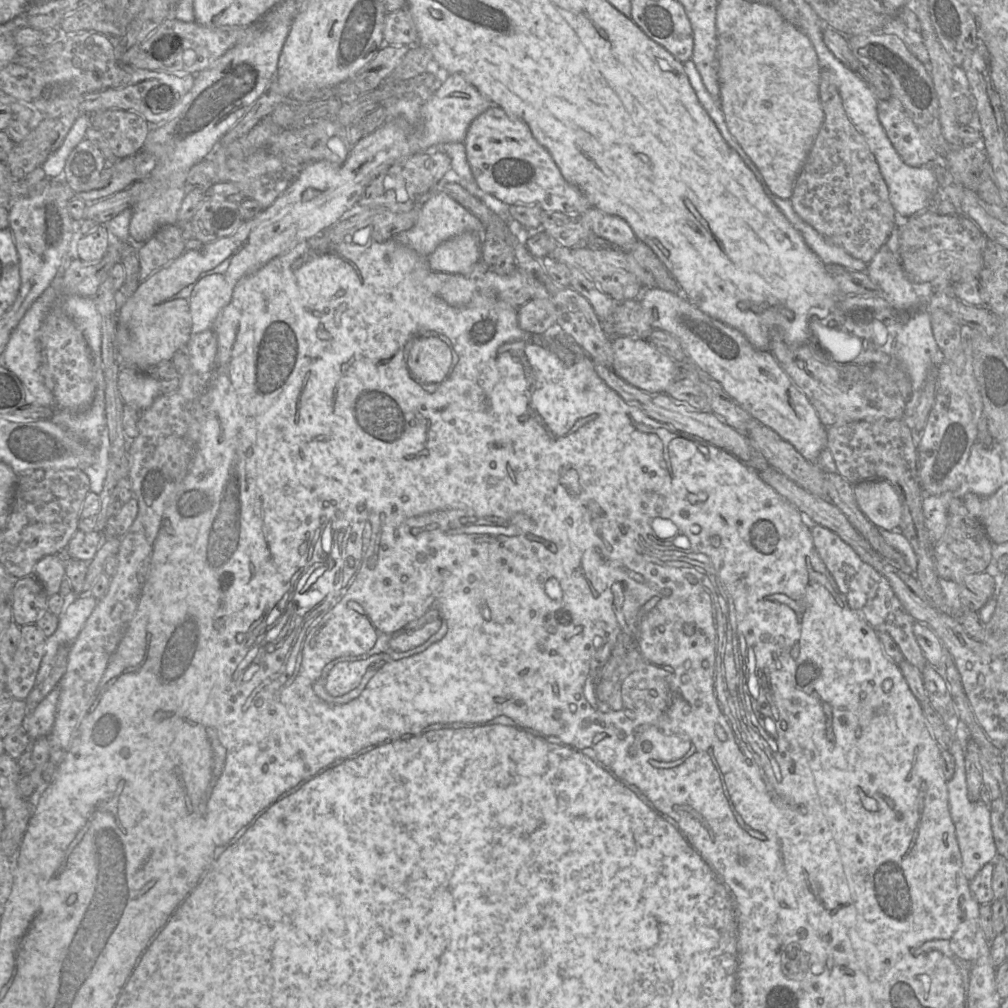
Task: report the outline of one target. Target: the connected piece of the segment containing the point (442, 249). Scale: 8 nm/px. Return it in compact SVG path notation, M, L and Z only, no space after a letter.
M465 232L441 243L427 258L434 272L468 274L481 260L482 234Z

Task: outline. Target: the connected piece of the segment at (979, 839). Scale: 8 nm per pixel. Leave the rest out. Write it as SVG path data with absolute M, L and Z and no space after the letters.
M959 721L956 734L948 749L955 759L955 773L952 779L947 782L947 800L950 818L955 828L955 837L961 854L963 873L966 879L970 881L986 864L994 862L998 853L992 833L988 807L981 799L971 801L968 797L965 771L965 752L968 738L968 729Z

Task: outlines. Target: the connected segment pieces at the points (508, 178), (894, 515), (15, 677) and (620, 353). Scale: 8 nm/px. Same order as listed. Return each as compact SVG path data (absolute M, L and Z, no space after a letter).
M492 105L470 124L464 139L467 161L479 188L507 205L538 206L542 211L581 215L591 207L586 196L565 181L549 152L538 143L523 121L510 118L505 111Z
M866 480L853 485L860 510L879 529L892 531L899 527L902 516L900 498L890 482Z
M36 624L21 627L21 637L18 648L13 656L10 666L6 667L6 689L14 699L25 700L34 687L36 676L45 653L46 636Z
M614 336L611 338L613 350L613 371L630 385L649 393L666 393L668 387L681 376L680 364L660 352L646 339Z

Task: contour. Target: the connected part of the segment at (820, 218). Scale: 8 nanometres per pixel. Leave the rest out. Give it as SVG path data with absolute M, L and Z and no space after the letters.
M821 69L819 96L824 122L795 181L790 202L795 212L829 241L842 247L854 258L869 264L898 224L898 215L890 202L889 190L878 163L864 136L848 118L835 83L835 76L828 69Z

